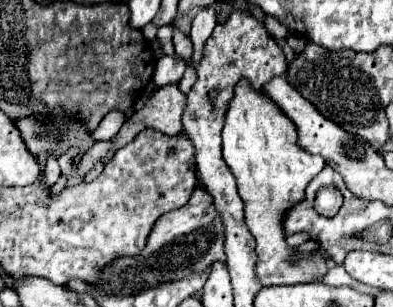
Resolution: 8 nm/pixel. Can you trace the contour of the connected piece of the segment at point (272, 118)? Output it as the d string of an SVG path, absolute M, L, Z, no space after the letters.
M247 79L237 83L235 97L227 111L223 129L223 159L237 179L239 195L245 203L245 223L257 241L257 279L263 285L285 285L311 283L327 275L327 265L321 253L305 253L297 265L291 265L289 259L297 255L297 249L287 245L283 229L285 213L303 201L305 187L325 167L325 161L323 157L299 149L297 131L291 119L287 119L261 91L253 91Z

